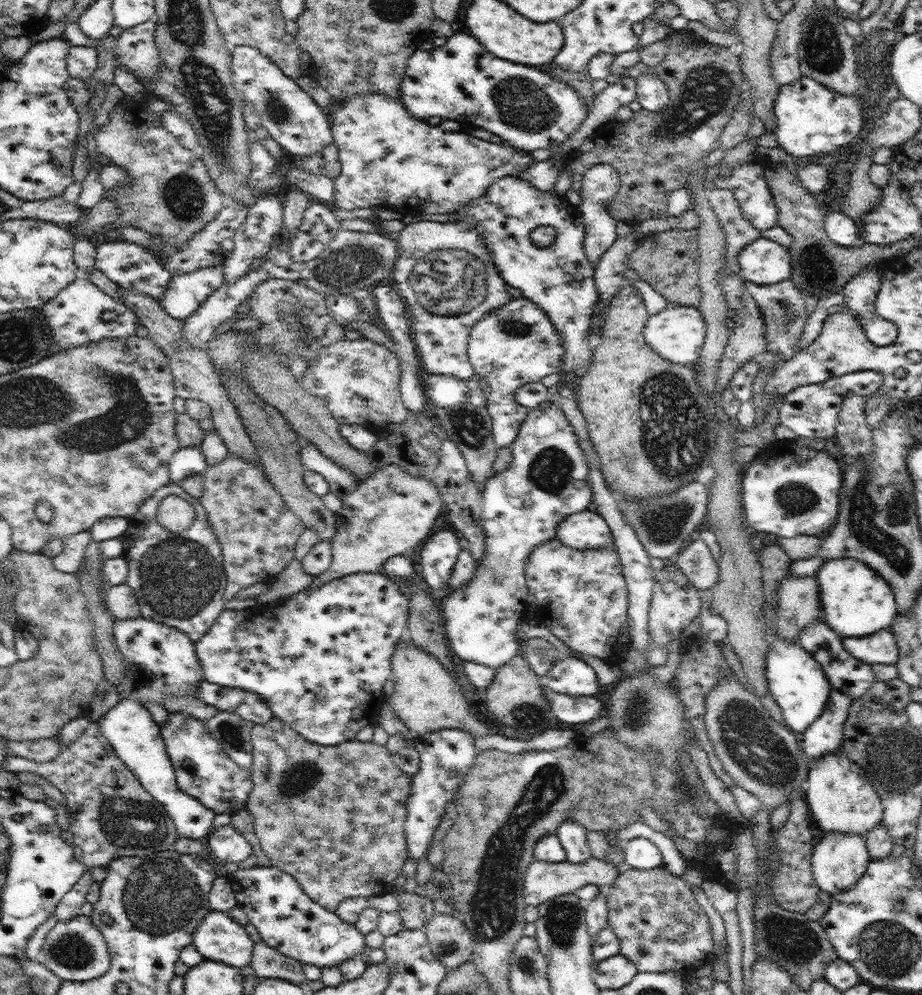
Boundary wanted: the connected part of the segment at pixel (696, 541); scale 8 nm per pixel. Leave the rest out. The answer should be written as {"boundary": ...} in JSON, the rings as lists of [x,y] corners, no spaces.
{"boundary":[[[697,535],[672,563],[699,591],[712,588],[719,574],[718,561],[712,557],[706,543]]]}

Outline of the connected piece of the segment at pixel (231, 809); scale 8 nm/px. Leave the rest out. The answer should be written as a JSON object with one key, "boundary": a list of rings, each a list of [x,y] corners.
{"boundary":[[[182,712],[170,713],[169,720],[161,724],[160,735],[174,766],[177,786],[185,793],[196,797],[216,814],[232,816],[247,808],[253,787],[251,770],[239,766],[228,757],[210,733],[206,722]]]}

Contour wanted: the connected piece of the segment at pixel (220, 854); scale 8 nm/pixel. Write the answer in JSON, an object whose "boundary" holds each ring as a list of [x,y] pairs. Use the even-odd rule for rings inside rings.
{"boundary":[[[231,823],[213,828],[206,844],[207,854],[222,863],[242,862],[253,854],[251,844]]]}

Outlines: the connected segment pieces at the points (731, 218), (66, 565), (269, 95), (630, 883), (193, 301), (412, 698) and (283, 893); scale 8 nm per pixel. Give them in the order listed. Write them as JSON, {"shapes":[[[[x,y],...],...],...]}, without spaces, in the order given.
{"shapes":[[[[718,186],[715,189],[708,189],[706,196],[726,236],[727,266],[730,266],[732,273],[739,275],[738,254],[746,244],[757,240],[760,232],[742,215],[742,209],[731,190]]],[[[90,529],[68,536],[64,540],[64,551],[54,556],[53,565],[56,569],[60,570],[60,572],[78,572],[85,558],[86,547],[92,541]]],[[[240,45],[231,50],[233,82],[243,100],[252,102],[254,111],[260,117],[260,124],[266,127],[270,136],[280,146],[293,154],[297,161],[310,154],[320,152],[333,142],[331,120],[326,110],[320,108],[296,81],[278,68],[268,56],[254,47]]],[[[665,866],[651,869],[623,868],[610,886],[607,895],[609,930],[620,940],[620,954],[636,965],[637,972],[679,972],[693,979],[700,962],[712,963],[714,939],[710,917],[701,909],[689,885],[682,876],[670,873]]],[[[209,267],[182,275],[174,275],[169,280],[159,304],[168,316],[184,320],[197,312],[208,296],[223,286],[222,267]]],[[[398,642],[391,656],[391,677],[394,693],[387,700],[387,705],[403,721],[408,729],[416,732],[418,737],[437,732],[442,728],[466,730],[475,737],[484,737],[489,728],[470,713],[468,702],[464,698],[462,687],[449,670],[440,664],[432,654],[420,650],[414,644]]],[[[255,865],[251,868],[238,867],[235,872],[228,873],[227,877],[237,903],[245,910],[249,923],[255,926],[260,933],[261,940],[282,954],[302,963],[314,964],[322,968],[324,966],[339,966],[346,960],[356,958],[366,949],[366,937],[356,925],[344,922],[338,914],[326,910],[310,896],[304,894],[298,881],[288,872],[274,866]]]]}

